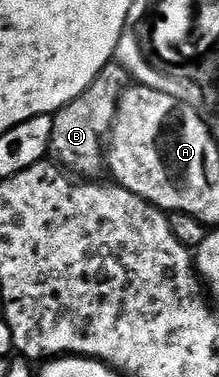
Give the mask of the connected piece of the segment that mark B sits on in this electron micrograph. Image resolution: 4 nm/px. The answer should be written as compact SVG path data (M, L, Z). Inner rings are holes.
M115 60L85 88L77 100L65 104L53 116L53 136L50 153L64 170L83 180L95 180L105 170L105 143L111 133L111 125L117 116L119 97L129 85L129 75Z

